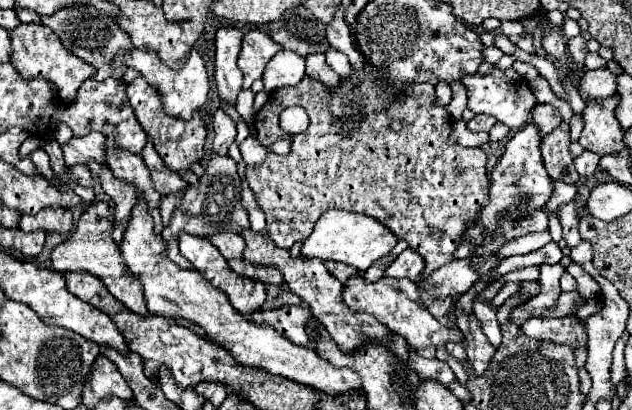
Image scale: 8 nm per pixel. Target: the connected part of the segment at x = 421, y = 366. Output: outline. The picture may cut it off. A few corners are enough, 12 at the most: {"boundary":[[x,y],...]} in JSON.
{"boundary":[[411,352],[409,366],[421,378],[435,378],[449,386],[453,370],[437,358]]}

